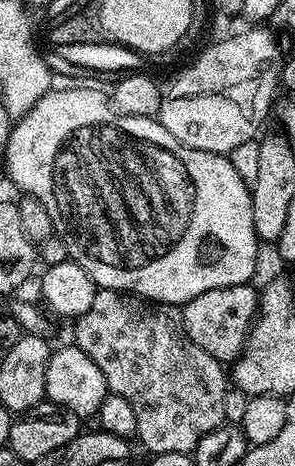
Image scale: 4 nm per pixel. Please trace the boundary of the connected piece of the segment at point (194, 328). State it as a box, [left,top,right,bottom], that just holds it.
[182,283,258,366]

